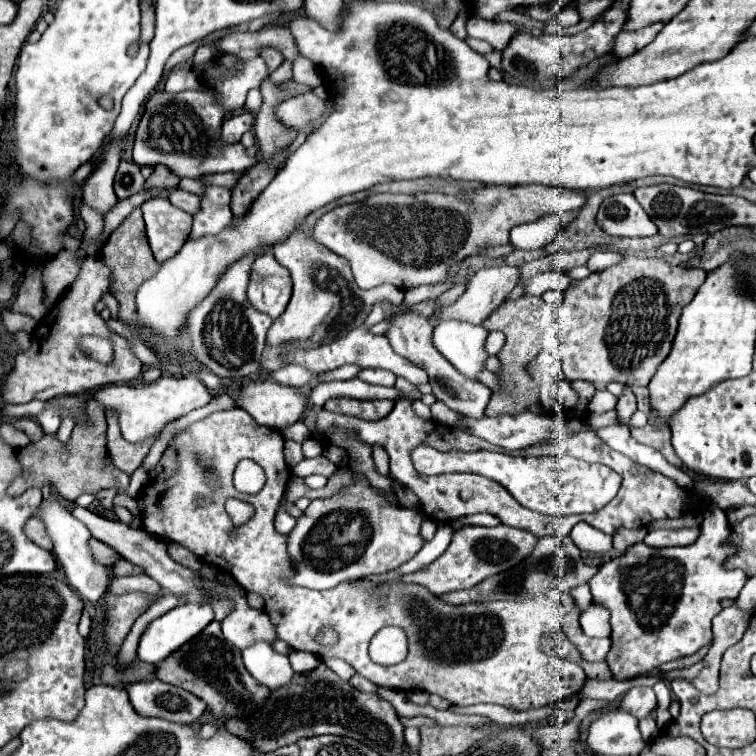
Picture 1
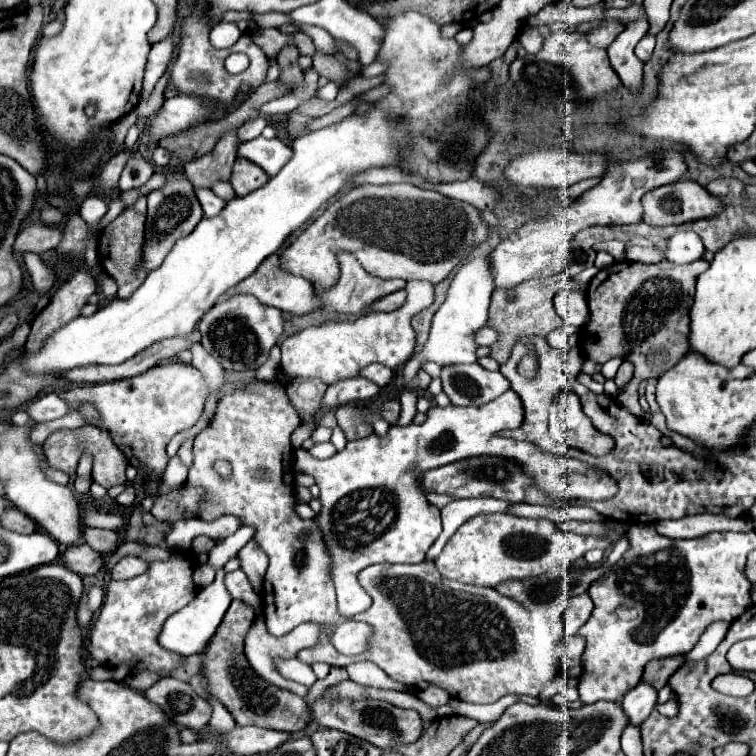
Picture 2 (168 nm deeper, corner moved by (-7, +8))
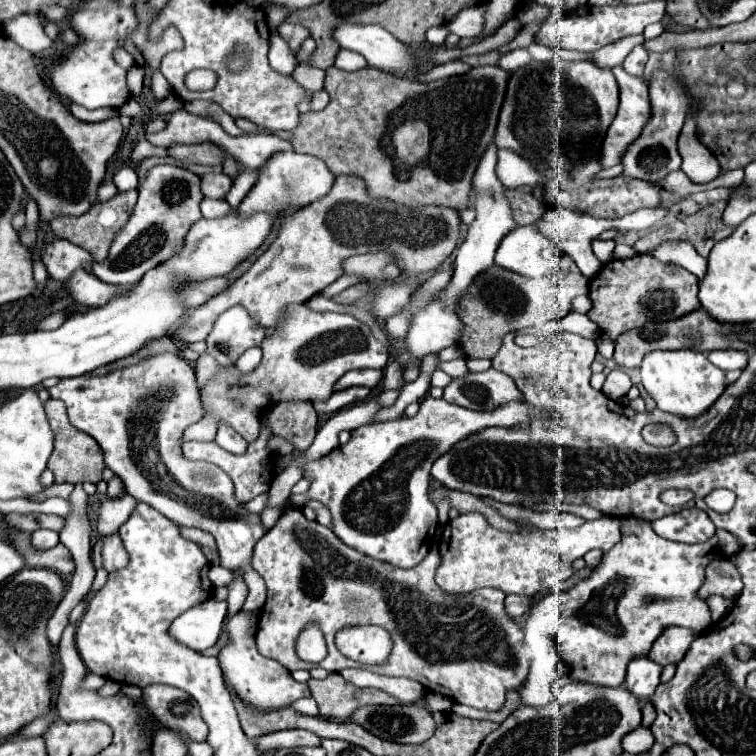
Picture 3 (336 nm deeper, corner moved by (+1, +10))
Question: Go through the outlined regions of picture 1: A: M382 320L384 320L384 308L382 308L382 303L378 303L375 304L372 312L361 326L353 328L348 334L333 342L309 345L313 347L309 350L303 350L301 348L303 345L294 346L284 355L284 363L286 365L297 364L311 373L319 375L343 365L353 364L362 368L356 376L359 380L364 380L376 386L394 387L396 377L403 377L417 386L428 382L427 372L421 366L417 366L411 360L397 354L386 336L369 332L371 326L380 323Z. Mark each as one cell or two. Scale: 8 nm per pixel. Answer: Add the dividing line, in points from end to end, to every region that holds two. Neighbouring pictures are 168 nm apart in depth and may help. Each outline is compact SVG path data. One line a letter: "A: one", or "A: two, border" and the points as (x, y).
A: two, border (362, 369), (365, 367), (387, 369), (396, 376)

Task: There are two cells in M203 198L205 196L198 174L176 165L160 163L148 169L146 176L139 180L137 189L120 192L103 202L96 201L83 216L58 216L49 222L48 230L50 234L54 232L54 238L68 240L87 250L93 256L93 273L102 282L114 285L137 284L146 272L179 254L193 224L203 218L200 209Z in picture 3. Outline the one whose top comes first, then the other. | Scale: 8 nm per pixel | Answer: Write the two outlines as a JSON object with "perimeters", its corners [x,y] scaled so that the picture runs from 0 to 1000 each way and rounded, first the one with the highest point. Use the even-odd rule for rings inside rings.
{"perimeters":[[[[220,216],[206,217],[184,238],[181,253],[180,274],[165,298],[153,306],[143,340],[123,345],[120,351],[124,364],[142,376],[185,374],[193,360],[237,336],[255,296],[269,288],[265,269],[271,259],[266,234],[249,224]]],[[[181,250],[169,251],[153,257],[152,261],[127,270],[110,286],[77,286],[63,296],[66,310],[71,307],[71,315],[90,317],[102,323],[107,329],[115,331],[123,345],[135,345],[143,340],[144,327],[155,304],[165,298],[180,274],[183,263]]]]}

